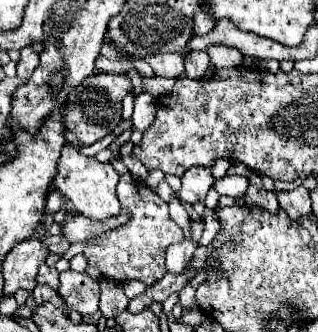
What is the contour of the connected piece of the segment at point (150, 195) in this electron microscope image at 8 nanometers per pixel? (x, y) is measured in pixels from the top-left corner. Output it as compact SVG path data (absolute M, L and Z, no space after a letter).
M129 173L121 175L117 185L117 197L123 207L131 211L131 221L123 227L117 227L113 231L107 231L97 239L97 245L89 245L85 249L87 261L101 271L107 279L115 283L125 283L131 279L143 281L147 285L153 285L163 279L167 273L165 269L165 249L173 243L183 241L181 227L169 217L167 203L159 199L155 191L151 191L145 185L139 185L137 179L133 179Z

